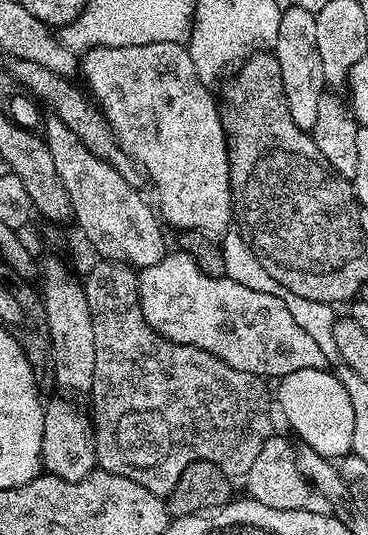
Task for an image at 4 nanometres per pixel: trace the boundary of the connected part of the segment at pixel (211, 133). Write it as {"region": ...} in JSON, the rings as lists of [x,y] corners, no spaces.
{"region":[[[150,42],[146,46],[98,46],[89,48],[82,56],[82,76],[88,79],[87,91],[93,100],[100,105],[101,112],[110,122],[113,132],[120,140],[129,156],[135,158],[142,165],[143,171],[152,175],[152,184],[160,195],[158,212],[165,225],[173,224],[176,230],[202,231],[213,238],[223,237],[234,224],[234,209],[232,207],[232,187],[228,177],[228,138],[224,135],[224,124],[220,121],[220,109],[217,97],[212,97],[213,89],[203,84],[194,70],[194,62],[190,62],[190,54],[184,44],[174,42]]]}

